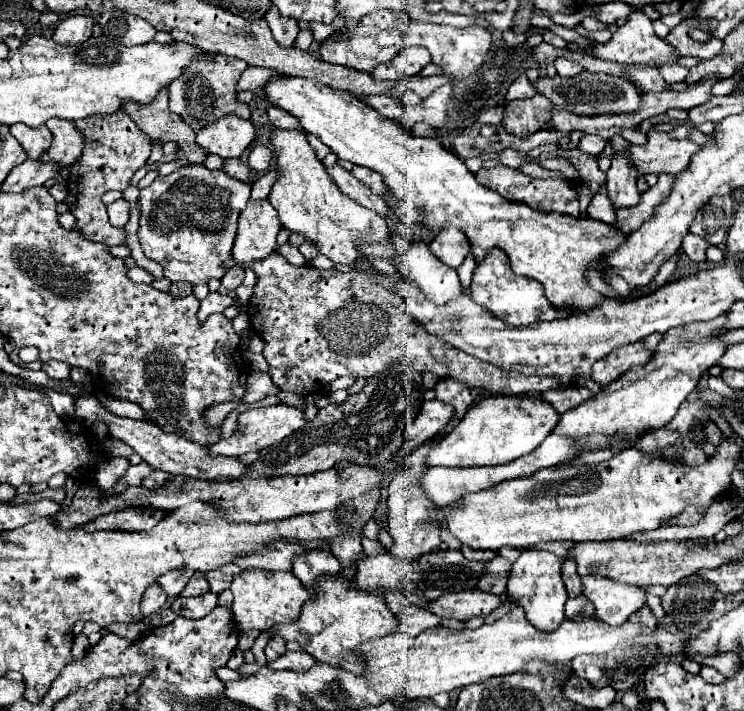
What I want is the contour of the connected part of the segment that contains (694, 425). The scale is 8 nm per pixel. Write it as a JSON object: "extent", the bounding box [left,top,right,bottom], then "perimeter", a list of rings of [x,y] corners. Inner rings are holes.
{"extent":[635,400,707,464],"perimeter":[[[685,400],[681,404],[677,416],[665,424],[663,428],[643,434],[635,448],[647,452],[647,454],[667,454],[667,456],[685,456],[685,464],[703,464],[707,460],[701,444],[705,442],[705,436],[701,432],[701,426],[697,420],[707,418],[705,412],[701,410],[703,402],[701,400]]]}

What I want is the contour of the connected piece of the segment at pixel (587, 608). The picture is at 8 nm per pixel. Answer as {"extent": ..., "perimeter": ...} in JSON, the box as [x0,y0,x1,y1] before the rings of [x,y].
{"extent":[565,596,595,618],"perimeter":[[[577,596],[577,598],[569,598],[565,604],[565,618],[577,618],[577,616],[587,616],[595,614],[593,612],[593,604],[589,604],[589,600],[585,600],[585,596]]]}

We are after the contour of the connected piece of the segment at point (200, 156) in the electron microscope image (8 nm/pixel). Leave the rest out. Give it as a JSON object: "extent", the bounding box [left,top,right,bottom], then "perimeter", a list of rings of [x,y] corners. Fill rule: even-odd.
{"extent":[123,92,205,164],"perimeter":[[[161,92],[153,104],[139,106],[133,102],[123,104],[123,112],[131,116],[131,120],[153,140],[159,144],[175,142],[177,152],[171,156],[165,156],[165,162],[177,162],[179,158],[185,158],[187,164],[203,164],[205,162],[205,150],[195,144],[195,132],[173,112],[169,112],[167,104],[167,92]]]}

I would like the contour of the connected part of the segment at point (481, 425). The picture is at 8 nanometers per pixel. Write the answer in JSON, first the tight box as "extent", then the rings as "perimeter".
{"extent":[427,396,559,466],"perimeter":[[[487,396],[473,404],[463,420],[429,450],[427,466],[497,466],[533,452],[559,424],[559,412],[539,396]]]}

